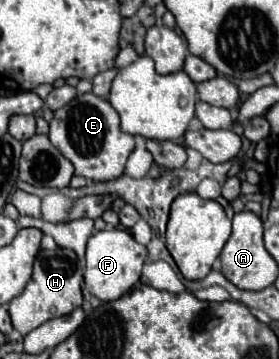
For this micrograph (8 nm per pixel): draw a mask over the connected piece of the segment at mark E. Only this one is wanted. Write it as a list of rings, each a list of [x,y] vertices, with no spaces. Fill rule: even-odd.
[[[93,93],[77,95],[71,103],[57,109],[49,127],[51,143],[63,153],[63,157],[67,157],[73,163],[75,175],[85,179],[111,181],[121,177],[125,161],[135,149],[135,137],[119,129],[117,111],[109,105],[109,101]]]

